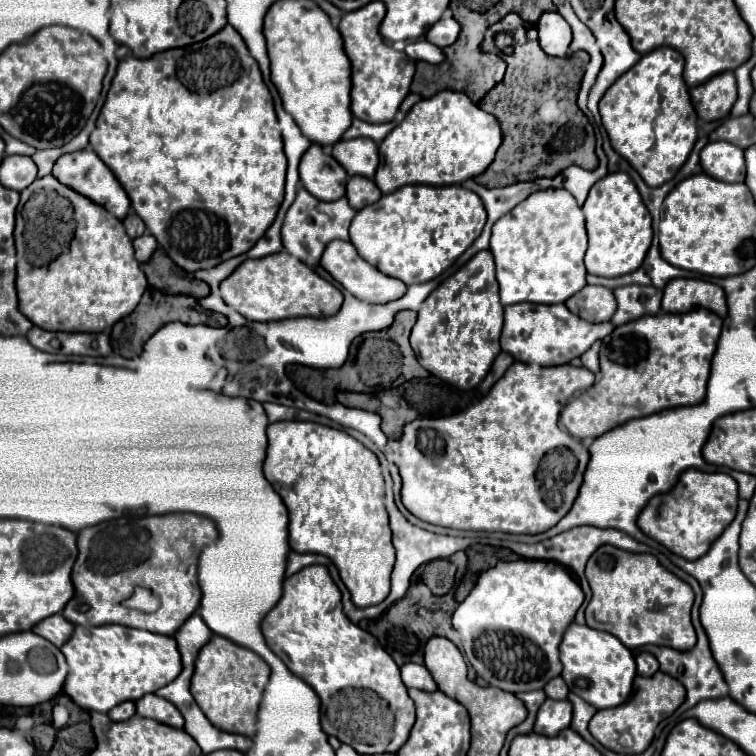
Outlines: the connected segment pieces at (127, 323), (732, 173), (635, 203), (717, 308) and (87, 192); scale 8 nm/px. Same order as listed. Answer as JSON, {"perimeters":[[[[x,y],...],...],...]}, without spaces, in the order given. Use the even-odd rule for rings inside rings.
{"perimeters":[[[[148,288],[140,300],[140,304],[136,306],[136,310],[122,318],[120,322],[116,322],[112,326],[112,332],[110,332],[110,344],[114,348],[116,354],[124,356],[124,358],[136,358],[140,356],[142,352],[142,346],[146,344],[146,340],[158,330],[162,328],[164,324],[168,322],[182,322],[182,324],[204,324],[204,326],[226,326],[226,320],[224,316],[220,314],[214,314],[214,312],[208,312],[204,310],[196,298],[192,296],[166,296],[166,294],[160,294],[156,288]]],[[[710,142],[704,146],[700,164],[708,176],[722,182],[744,182],[746,178],[744,150],[728,142]]],[[[614,172],[598,180],[588,200],[582,206],[588,230],[586,270],[594,276],[624,276],[640,268],[652,242],[652,216],[644,208],[632,178],[624,172]]],[[[696,278],[670,280],[664,288],[662,312],[684,314],[694,308],[708,308],[716,312],[720,318],[724,318],[728,314],[724,290],[712,282]]],[[[84,148],[84,150],[78,150],[78,152],[70,152],[70,154],[60,156],[56,160],[54,168],[52,168],[52,176],[56,180],[60,180],[62,184],[66,184],[68,188],[72,188],[74,192],[80,192],[82,196],[86,196],[94,204],[106,208],[118,220],[124,220],[128,216],[128,212],[130,212],[128,194],[124,192],[124,188],[120,186],[120,182],[116,180],[116,176],[110,172],[110,168],[106,168],[106,164],[90,148]]]]}

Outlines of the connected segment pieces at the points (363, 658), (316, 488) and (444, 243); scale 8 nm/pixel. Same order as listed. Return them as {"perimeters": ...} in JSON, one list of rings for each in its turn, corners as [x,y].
{"perimeters":[[[[308,566],[286,578],[280,602],[262,622],[264,638],[270,650],[288,666],[292,674],[302,678],[322,700],[322,730],[328,736],[350,744],[358,754],[398,752],[408,740],[414,724],[414,700],[400,678],[400,668],[392,656],[378,644],[374,636],[352,624],[342,612],[342,594],[330,578],[326,566]]],[[[276,422],[268,426],[268,450],[264,476],[282,496],[290,514],[290,548],[296,552],[314,552],[328,556],[340,570],[340,578],[360,608],[380,604],[390,592],[390,574],[394,568],[394,546],[390,540],[388,514],[384,504],[384,478],[374,452],[342,430],[314,422]]],[[[404,186],[392,194],[382,196],[376,204],[356,212],[350,226],[350,242],[356,246],[358,254],[380,272],[402,280],[404,284],[420,284],[440,276],[454,260],[480,236],[486,224],[486,212],[482,200],[462,186]]]]}

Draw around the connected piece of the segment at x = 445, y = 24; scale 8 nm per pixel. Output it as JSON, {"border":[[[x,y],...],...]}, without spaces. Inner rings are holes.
{"border":[[[448,12],[448,14],[444,14],[444,16],[426,32],[424,38],[426,38],[428,42],[440,46],[440,48],[446,48],[446,46],[450,46],[450,44],[456,42],[458,34],[460,34],[460,24],[458,24],[458,22],[452,18],[452,14]]]}

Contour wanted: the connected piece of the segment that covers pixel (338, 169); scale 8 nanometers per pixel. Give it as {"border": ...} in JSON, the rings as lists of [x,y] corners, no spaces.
{"border":[[[312,144],[300,160],[300,180],[312,196],[332,202],[344,196],[348,174],[324,148]]]}

